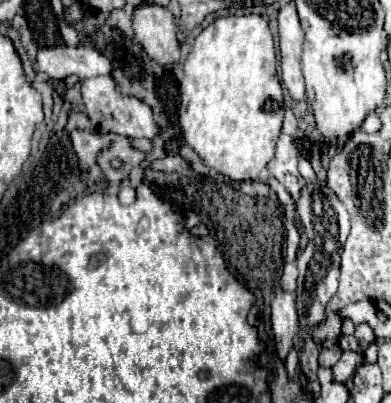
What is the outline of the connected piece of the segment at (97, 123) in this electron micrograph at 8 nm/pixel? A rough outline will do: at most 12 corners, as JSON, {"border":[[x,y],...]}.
{"border":[[111,76],[81,86],[85,112],[101,132],[149,138],[153,110],[121,94]]}

